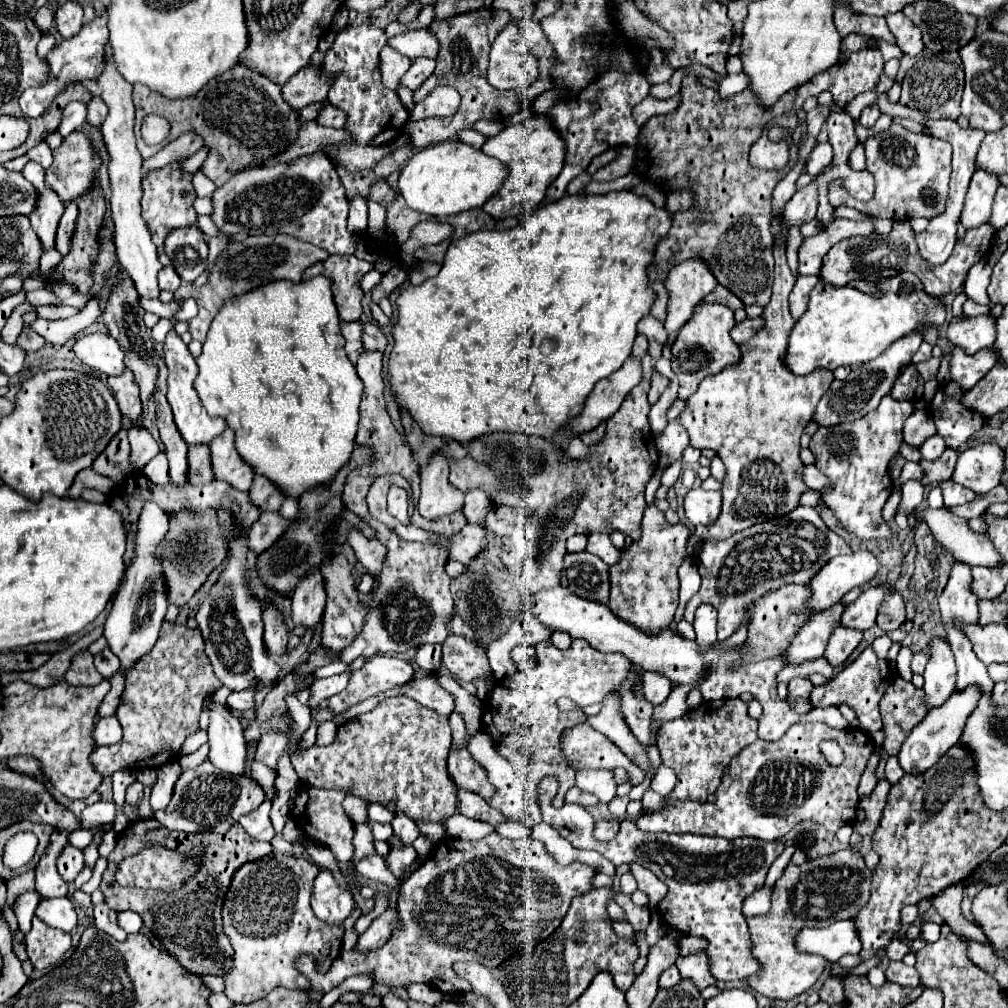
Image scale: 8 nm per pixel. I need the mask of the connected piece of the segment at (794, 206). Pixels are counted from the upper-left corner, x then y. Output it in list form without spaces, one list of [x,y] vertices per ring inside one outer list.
[[[812,178],[808,186],[796,192],[786,208],[788,226],[802,226],[816,216],[818,210],[818,178]]]

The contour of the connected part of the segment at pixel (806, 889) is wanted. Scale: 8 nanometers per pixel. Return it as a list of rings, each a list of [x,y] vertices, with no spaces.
[[[840,850],[832,856],[806,860],[802,866],[788,864],[782,878],[772,890],[772,908],[768,914],[748,918],[752,956],[758,960],[760,970],[748,976],[748,986],[766,996],[778,1000],[792,1000],[812,988],[820,978],[826,960],[820,956],[804,956],[794,948],[796,932],[804,926],[832,924],[834,920],[852,918],[858,908],[868,902],[872,870],[866,868],[860,852]]]

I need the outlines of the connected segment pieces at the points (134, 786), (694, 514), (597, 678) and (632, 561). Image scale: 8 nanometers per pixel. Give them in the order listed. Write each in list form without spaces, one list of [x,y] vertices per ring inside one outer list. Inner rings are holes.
[[[132,782],[126,790],[126,802],[136,806],[136,804],[142,802],[142,798],[144,798],[144,786],[140,782]]]
[[[692,488],[688,490],[684,498],[684,510],[686,518],[698,526],[698,524],[712,524],[722,506],[722,494],[720,492],[706,492],[702,488]]]
[[[550,640],[540,644],[546,644],[546,656],[536,660],[536,671],[533,667],[524,667],[521,662],[516,665],[516,673],[494,684],[494,690],[482,704],[482,730],[490,736],[498,754],[504,758],[516,758],[514,752],[518,752],[518,748],[524,744],[534,746],[534,754],[540,758],[542,772],[556,776],[560,782],[560,790],[556,794],[558,800],[552,806],[562,808],[566,792],[574,786],[576,770],[564,758],[560,750],[560,738],[564,730],[586,720],[584,708],[588,704],[604,700],[608,684],[622,684],[626,680],[632,664],[626,656],[596,652],[590,644],[584,644],[584,640],[574,640],[568,650],[558,650]],[[558,698],[570,698],[576,704],[576,710],[562,712],[558,708]]]
[[[652,504],[644,512],[642,538],[628,550],[622,550],[618,564],[610,568],[610,604],[608,608],[624,622],[646,634],[660,634],[674,618],[678,608],[678,568],[686,558],[690,530],[680,524],[668,524],[664,514]]]

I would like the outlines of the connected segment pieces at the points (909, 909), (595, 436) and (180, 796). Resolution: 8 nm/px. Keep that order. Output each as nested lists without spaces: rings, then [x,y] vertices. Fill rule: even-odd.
[[[916,905],[905,906],[901,910],[901,920],[902,920],[901,930],[897,932],[896,935],[898,937],[903,936],[902,934],[905,934],[908,926],[910,926],[910,924],[912,924],[918,917],[919,913]]]
[[[600,424],[598,428],[592,430],[592,432],[586,432],[580,436],[582,442],[588,446],[598,443],[602,438],[604,438],[606,424]]]
[[[204,760],[198,768],[180,774],[178,782],[174,784],[170,804],[164,810],[154,812],[154,818],[168,830],[226,832],[244,812],[256,810],[264,798],[264,790],[248,776],[232,776],[228,772],[220,772],[210,764],[210,760]]]

